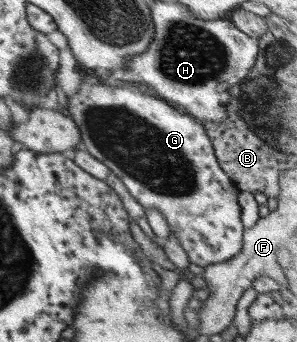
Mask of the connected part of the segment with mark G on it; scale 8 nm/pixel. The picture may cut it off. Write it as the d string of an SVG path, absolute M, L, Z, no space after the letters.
M83 72L77 92L66 97L65 112L78 128L83 150L102 162L144 210L161 212L189 262L204 267L229 260L240 251L244 229L239 216L241 208L237 203L239 190L219 166L202 123L153 96L111 88L103 82L91 84L85 80Z

